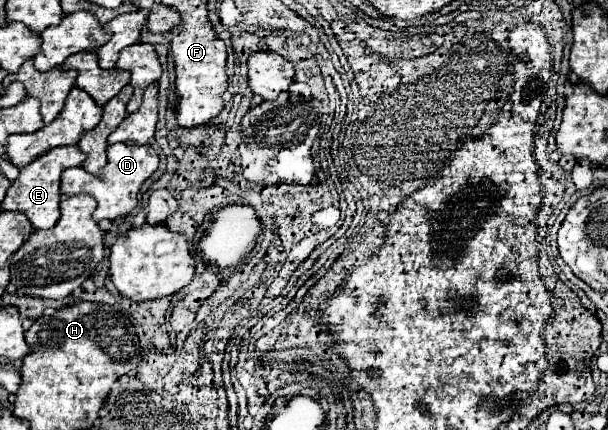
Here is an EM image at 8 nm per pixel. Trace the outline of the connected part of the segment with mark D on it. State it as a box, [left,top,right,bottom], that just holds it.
[61,143,159,221]

